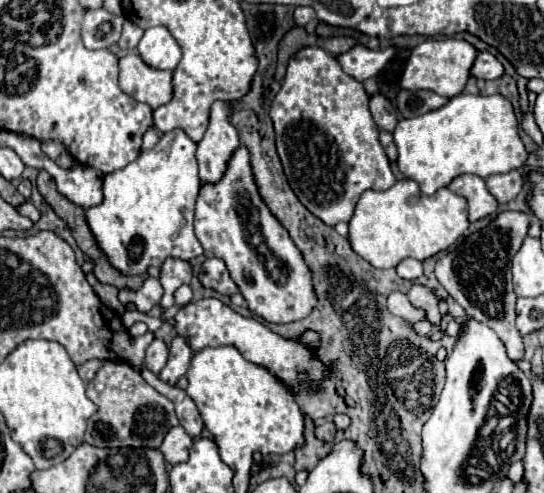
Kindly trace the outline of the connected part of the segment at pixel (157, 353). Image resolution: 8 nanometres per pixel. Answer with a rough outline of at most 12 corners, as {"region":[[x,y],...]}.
{"region":[[156,340],[146,350],[146,366],[154,374],[168,360],[168,346]]}

